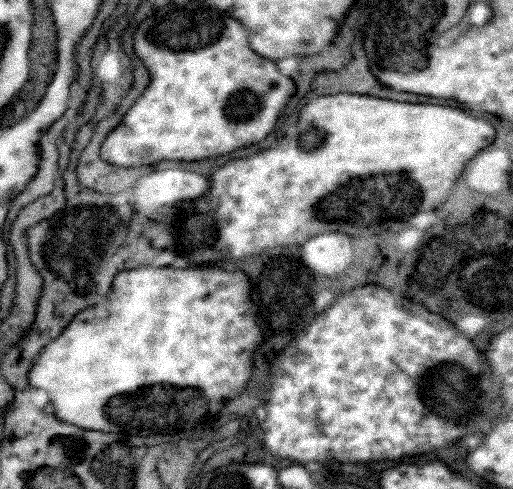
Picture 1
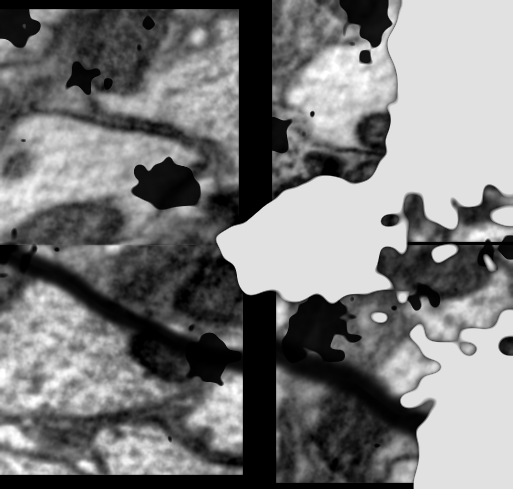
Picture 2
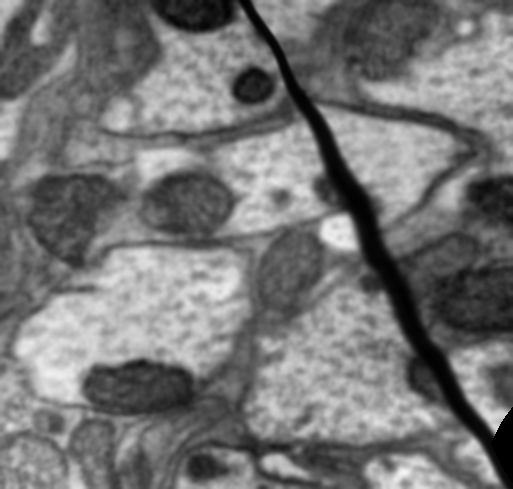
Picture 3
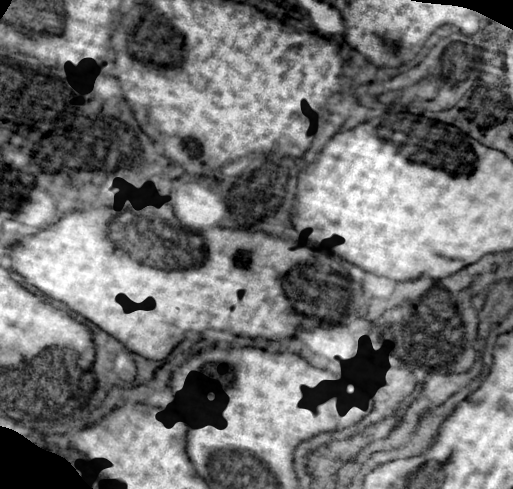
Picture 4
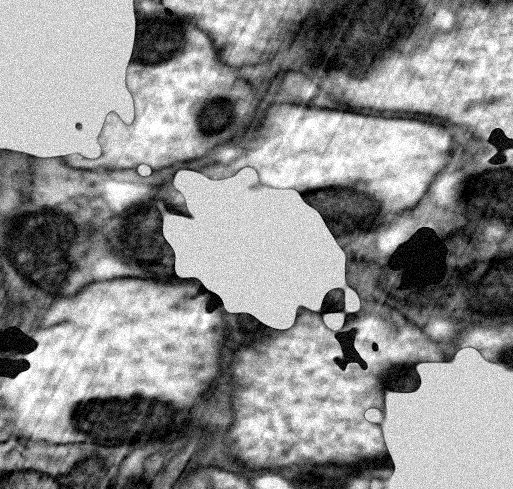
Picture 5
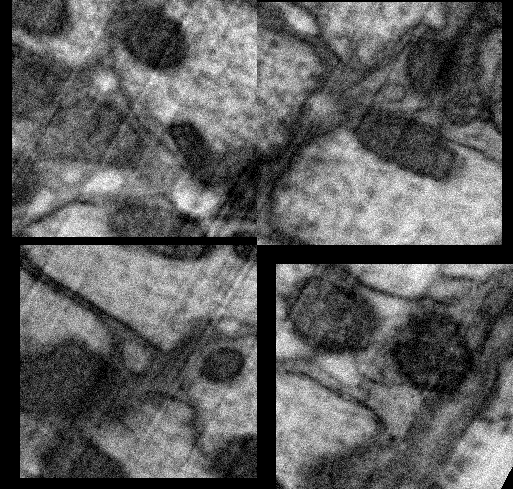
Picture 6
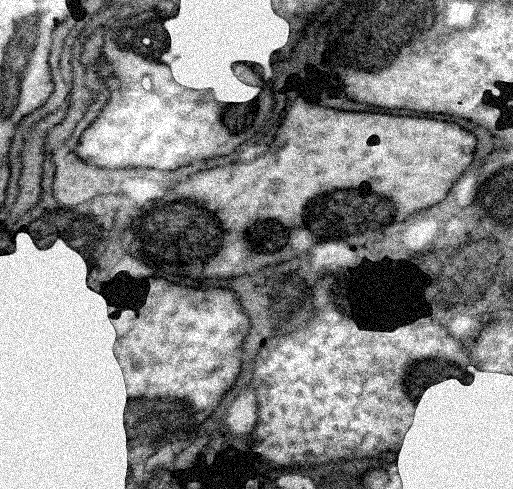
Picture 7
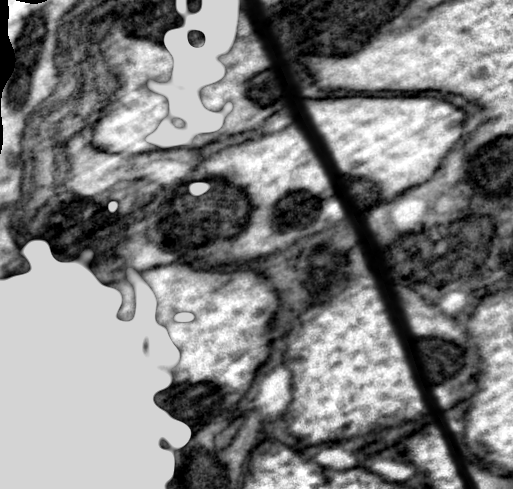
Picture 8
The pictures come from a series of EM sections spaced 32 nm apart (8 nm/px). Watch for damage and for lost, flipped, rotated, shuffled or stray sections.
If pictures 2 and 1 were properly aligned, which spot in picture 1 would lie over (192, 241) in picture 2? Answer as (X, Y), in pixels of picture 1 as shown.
(484, 214)

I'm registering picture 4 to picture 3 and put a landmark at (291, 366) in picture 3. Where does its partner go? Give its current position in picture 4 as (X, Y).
(283, 103)

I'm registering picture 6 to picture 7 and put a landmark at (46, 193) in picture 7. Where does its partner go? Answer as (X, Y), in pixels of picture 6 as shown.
(431, 410)

